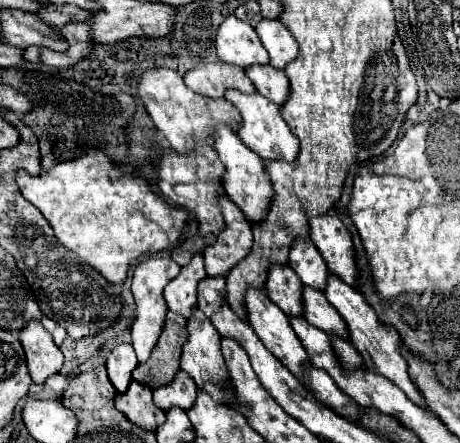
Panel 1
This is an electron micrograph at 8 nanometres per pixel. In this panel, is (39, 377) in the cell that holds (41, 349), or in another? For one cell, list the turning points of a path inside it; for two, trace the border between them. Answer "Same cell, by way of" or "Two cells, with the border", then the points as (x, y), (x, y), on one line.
Same cell, by way of (48, 362)

